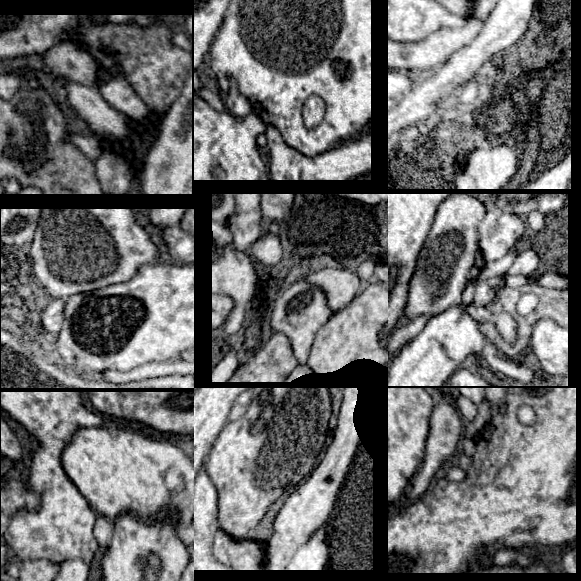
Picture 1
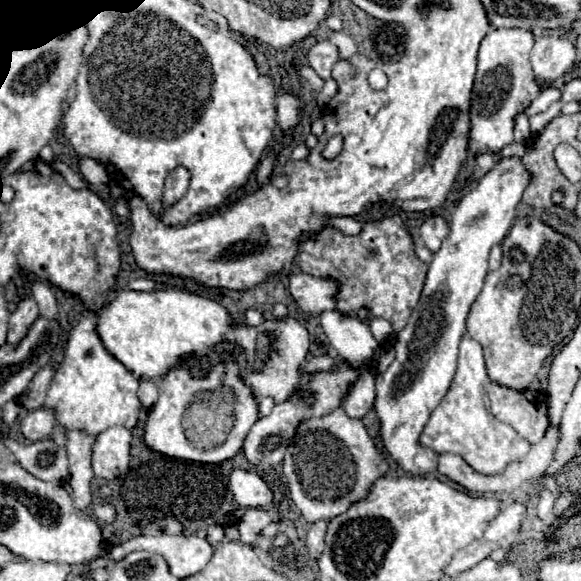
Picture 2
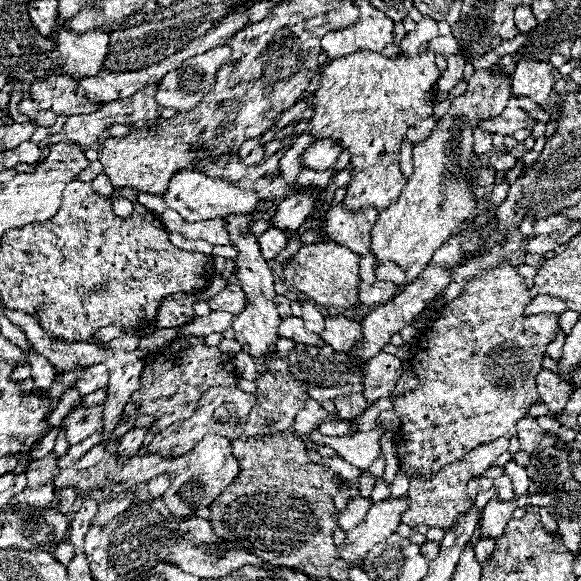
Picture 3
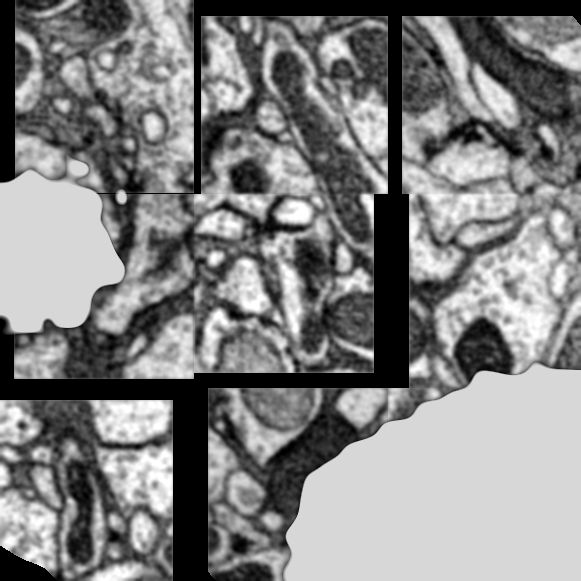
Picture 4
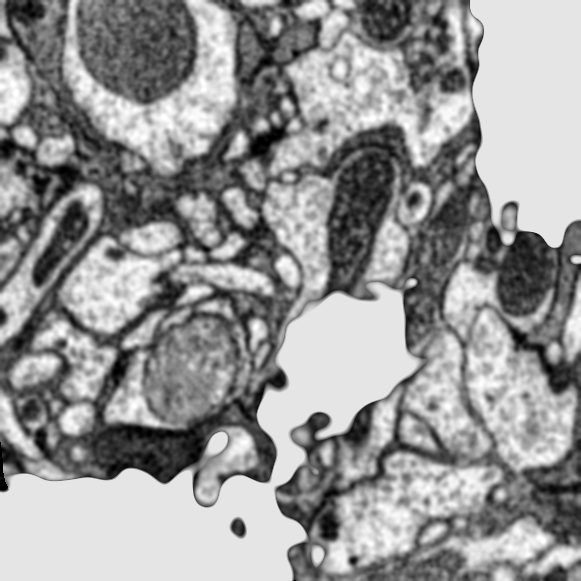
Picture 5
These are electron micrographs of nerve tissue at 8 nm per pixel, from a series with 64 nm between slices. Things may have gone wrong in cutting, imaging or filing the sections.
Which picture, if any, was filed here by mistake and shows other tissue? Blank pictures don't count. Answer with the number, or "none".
3

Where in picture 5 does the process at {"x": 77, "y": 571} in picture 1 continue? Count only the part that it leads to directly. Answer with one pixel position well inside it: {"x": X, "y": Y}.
{"x": 79, "y": 419}

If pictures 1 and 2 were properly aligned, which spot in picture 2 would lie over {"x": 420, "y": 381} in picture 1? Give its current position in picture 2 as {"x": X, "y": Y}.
{"x": 484, "y": 231}

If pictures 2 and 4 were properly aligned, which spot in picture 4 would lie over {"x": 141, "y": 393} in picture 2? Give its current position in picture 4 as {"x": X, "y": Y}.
{"x": 218, "y": 429}

